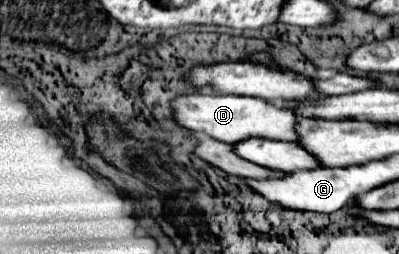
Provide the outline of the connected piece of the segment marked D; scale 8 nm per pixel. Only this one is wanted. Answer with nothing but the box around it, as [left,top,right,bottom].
[172,95,296,143]

